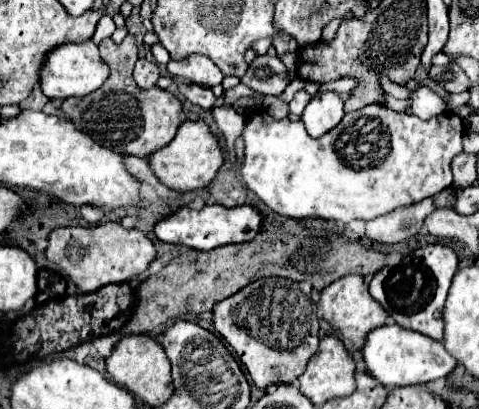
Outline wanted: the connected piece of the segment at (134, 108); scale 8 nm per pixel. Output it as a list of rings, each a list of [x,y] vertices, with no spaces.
[[[127,35],[121,45],[115,45],[111,39],[103,39],[99,43],[99,53],[111,69],[109,79],[89,97],[65,99],[61,107],[63,115],[71,119],[79,131],[87,133],[103,147],[119,149],[121,153],[147,159],[151,153],[173,141],[181,125],[181,101],[159,87],[145,91],[135,85],[131,75],[133,65],[137,61],[137,45],[133,35]]]

